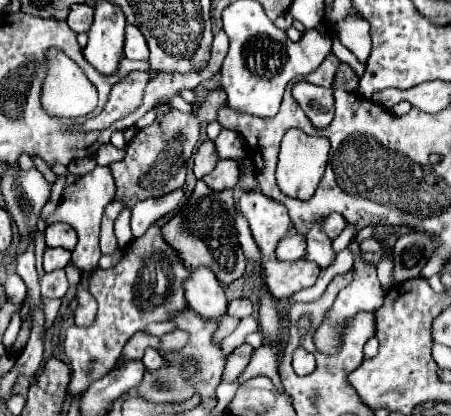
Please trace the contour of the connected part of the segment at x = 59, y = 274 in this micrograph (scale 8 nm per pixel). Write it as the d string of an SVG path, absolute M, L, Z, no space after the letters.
M65 270L47 272L41 278L41 294L47 296L47 298L63 298L67 288L69 288L69 284L67 284L67 278L65 278Z

